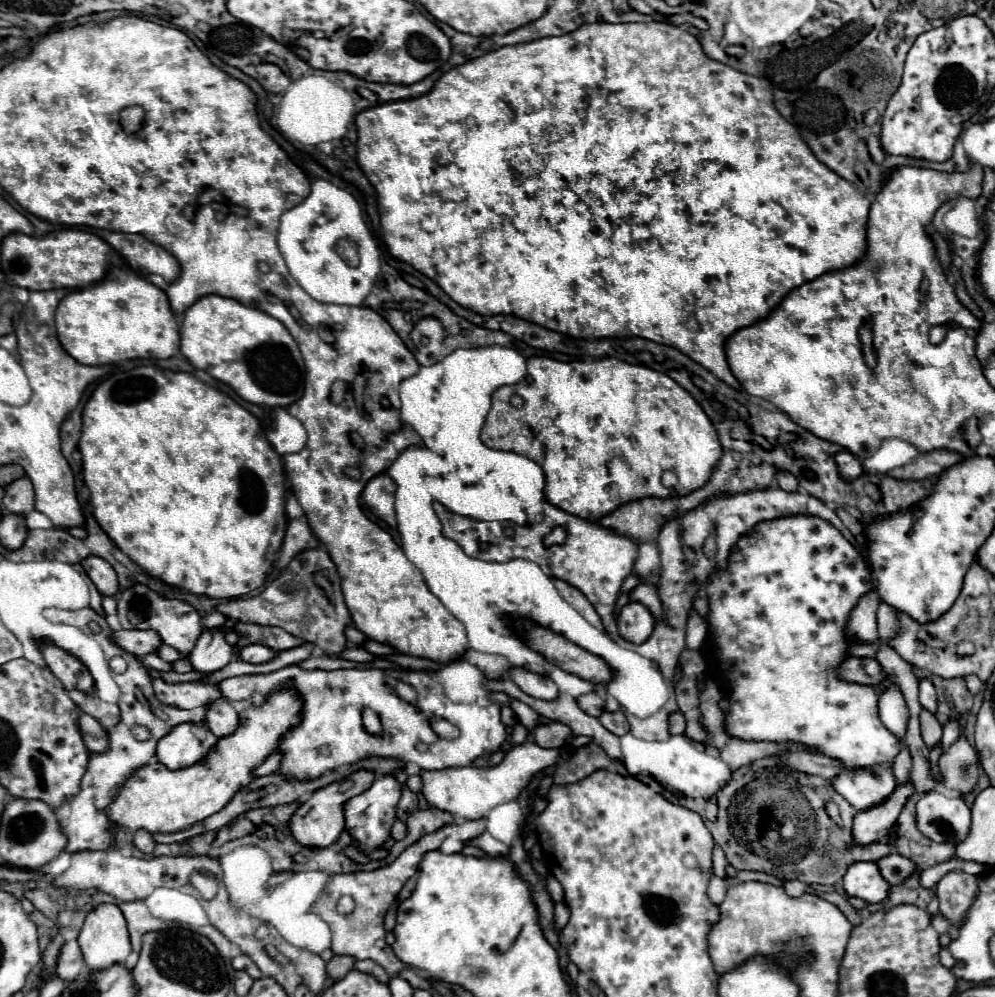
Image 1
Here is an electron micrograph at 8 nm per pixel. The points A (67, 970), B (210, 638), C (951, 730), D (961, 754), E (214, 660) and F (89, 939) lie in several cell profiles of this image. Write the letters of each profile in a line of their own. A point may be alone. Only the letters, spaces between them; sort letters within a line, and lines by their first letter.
A
B E
C
D
F

